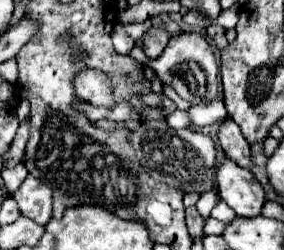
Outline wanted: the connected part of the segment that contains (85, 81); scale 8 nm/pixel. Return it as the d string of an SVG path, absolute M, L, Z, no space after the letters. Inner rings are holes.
M82 69L74 79L74 89L78 89L78 97L96 107L112 107L112 83L98 71Z

